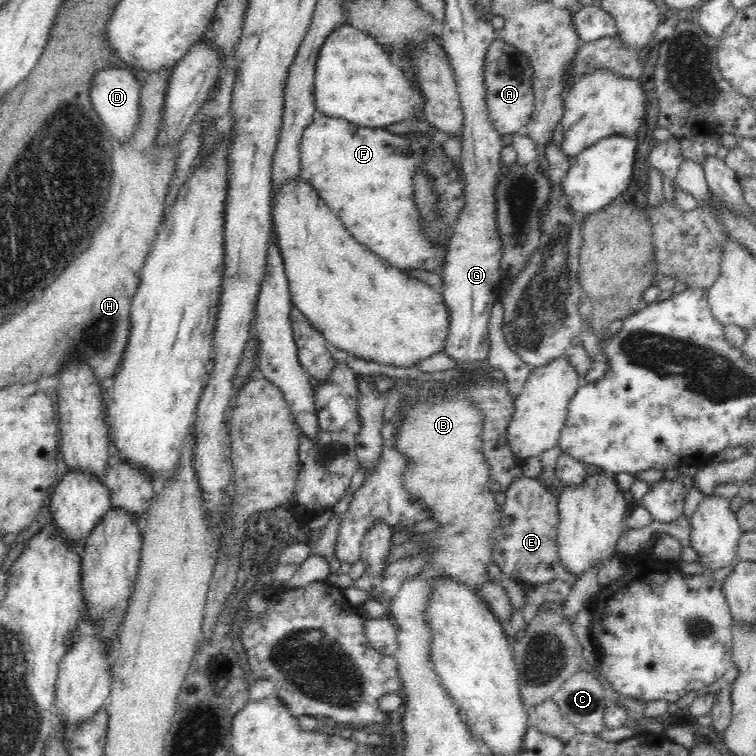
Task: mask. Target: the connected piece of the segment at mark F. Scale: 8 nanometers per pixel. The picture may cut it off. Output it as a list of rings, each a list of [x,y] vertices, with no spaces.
[[[320,111],[315,113],[312,122],[304,128],[300,142],[300,174],[310,186],[318,192],[320,199],[326,202],[330,211],[334,212],[338,219],[342,220],[350,235],[360,244],[380,255],[390,265],[404,269],[420,269],[438,272],[445,264],[445,256],[448,248],[431,246],[427,236],[421,234],[421,215],[415,208],[412,194],[412,176],[418,170],[418,164],[425,154],[423,170],[429,178],[429,183],[436,197],[438,197],[438,209],[444,219],[446,229],[453,228],[459,215],[465,206],[465,198],[462,192],[462,183],[458,181],[458,170],[452,166],[452,162],[442,150],[442,139],[435,139],[428,143],[424,137],[408,139],[404,135],[392,134],[383,128],[366,128],[352,124],[344,119],[323,115]]]

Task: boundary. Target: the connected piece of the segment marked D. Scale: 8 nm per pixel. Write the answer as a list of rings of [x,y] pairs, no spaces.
[[[121,65],[106,67],[93,76],[89,90],[91,103],[115,145],[125,143],[135,133],[139,121],[140,79],[130,68]]]

